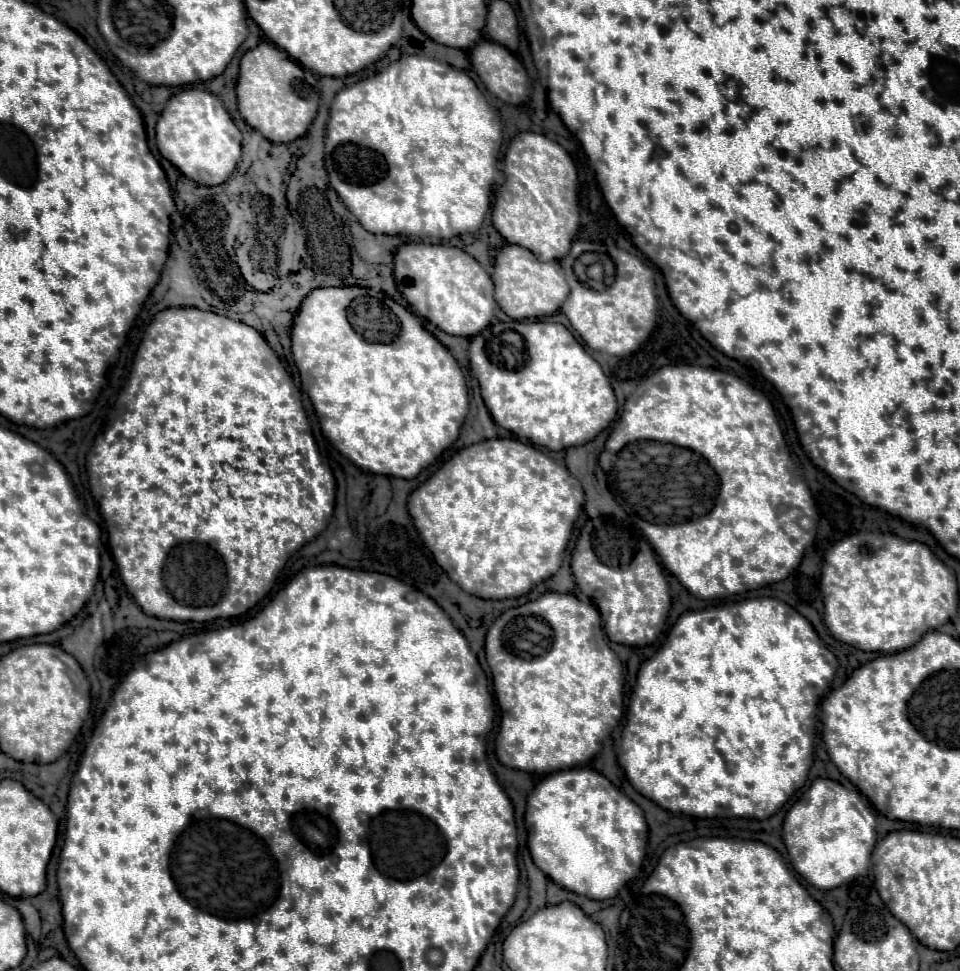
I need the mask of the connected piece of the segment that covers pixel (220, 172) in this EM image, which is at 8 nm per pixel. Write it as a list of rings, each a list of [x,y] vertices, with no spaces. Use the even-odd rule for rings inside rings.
[[[181,90],[167,104],[157,122],[155,136],[159,152],[181,170],[183,176],[201,186],[223,184],[241,160],[241,132],[233,124],[223,102],[207,90]]]

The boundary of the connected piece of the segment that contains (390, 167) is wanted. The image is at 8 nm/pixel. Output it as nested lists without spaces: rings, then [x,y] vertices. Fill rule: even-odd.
[[[401,56],[397,62],[389,64],[379,74],[361,80],[353,86],[343,88],[337,92],[331,114],[327,122],[327,136],[325,136],[325,168],[329,176],[331,188],[341,196],[341,202],[349,208],[349,212],[359,220],[359,224],[373,234],[397,234],[397,236],[421,236],[421,238],[437,238],[437,240],[451,240],[453,236],[461,234],[475,234],[491,204],[491,194],[503,184],[503,172],[497,166],[499,148],[501,148],[503,136],[501,126],[487,104],[485,96],[479,92],[477,84],[461,70],[455,70],[453,66],[439,62],[435,58],[423,58],[423,56]]]

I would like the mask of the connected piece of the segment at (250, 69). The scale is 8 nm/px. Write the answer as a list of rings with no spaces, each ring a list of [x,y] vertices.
[[[269,42],[245,52],[237,80],[237,104],[245,122],[275,144],[287,144],[303,136],[313,122],[319,106],[317,76]]]

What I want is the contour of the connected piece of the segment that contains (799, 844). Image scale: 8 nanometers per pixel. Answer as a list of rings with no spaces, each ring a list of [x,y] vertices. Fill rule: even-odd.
[[[815,780],[809,792],[787,812],[783,824],[783,842],[793,868],[815,888],[833,890],[869,870],[875,848],[875,826],[849,804],[849,792],[829,780]]]

